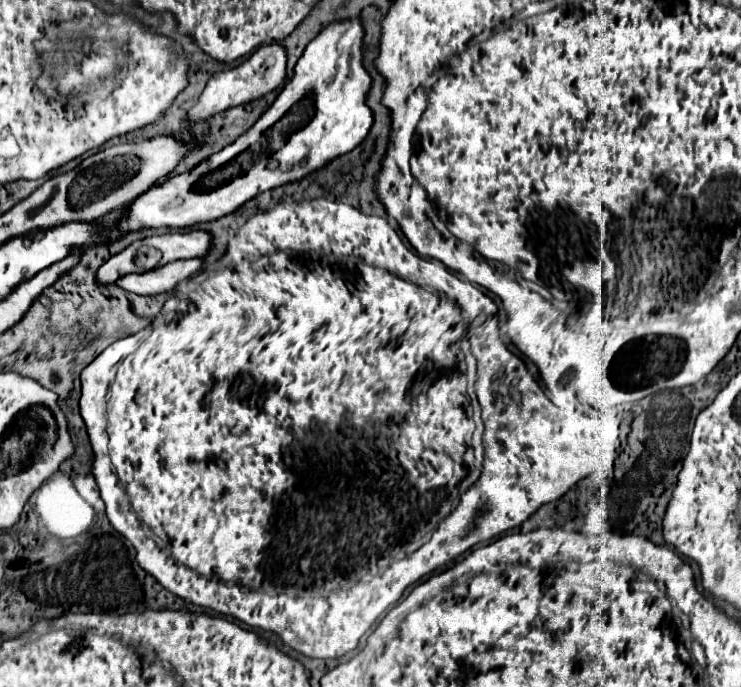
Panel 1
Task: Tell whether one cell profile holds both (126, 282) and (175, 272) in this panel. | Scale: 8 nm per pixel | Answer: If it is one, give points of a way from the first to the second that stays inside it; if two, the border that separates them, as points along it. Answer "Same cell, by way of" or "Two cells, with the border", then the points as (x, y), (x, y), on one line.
Same cell, by way of (152, 282)

